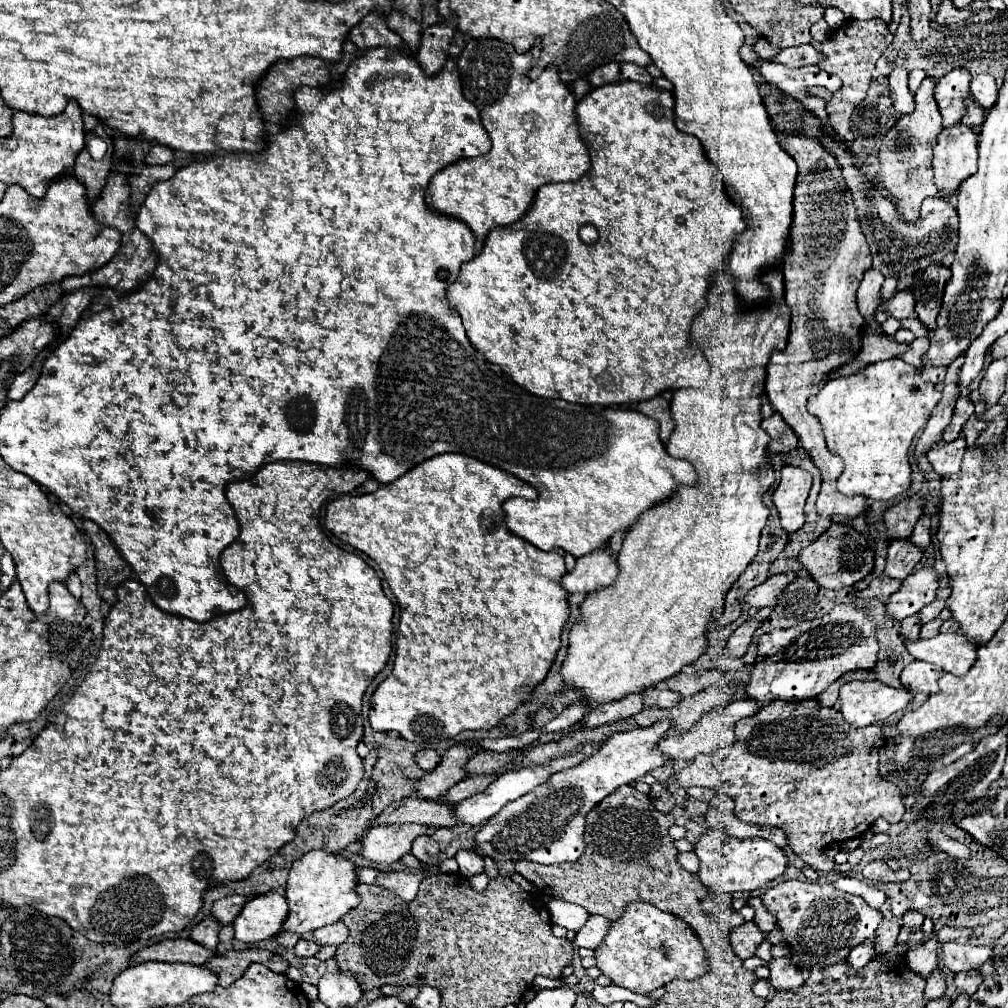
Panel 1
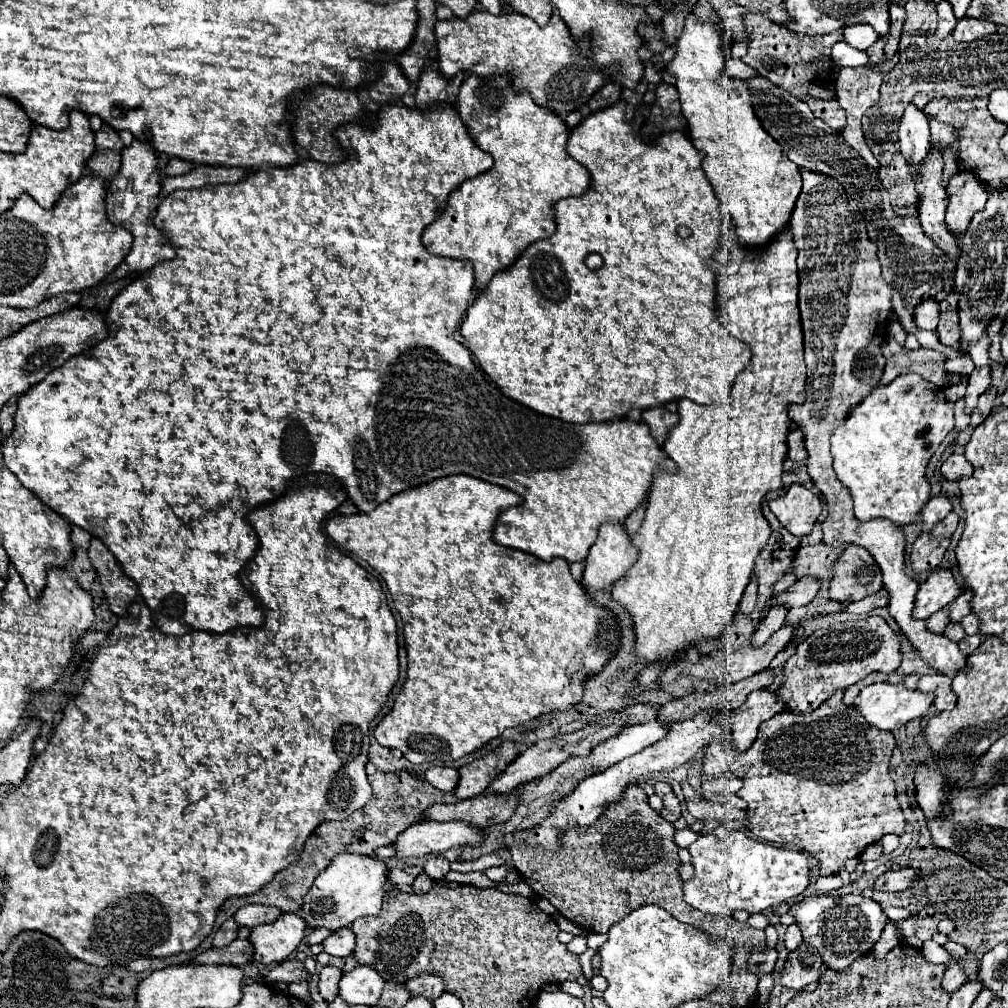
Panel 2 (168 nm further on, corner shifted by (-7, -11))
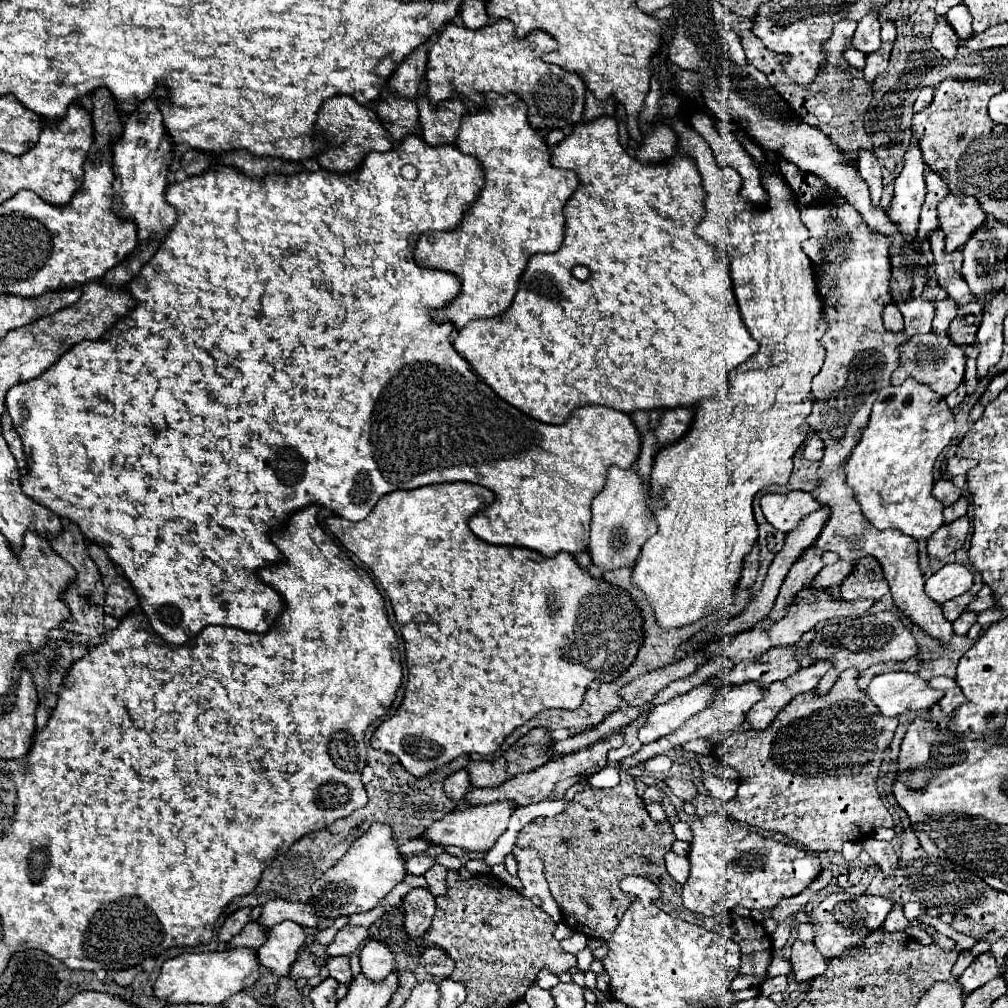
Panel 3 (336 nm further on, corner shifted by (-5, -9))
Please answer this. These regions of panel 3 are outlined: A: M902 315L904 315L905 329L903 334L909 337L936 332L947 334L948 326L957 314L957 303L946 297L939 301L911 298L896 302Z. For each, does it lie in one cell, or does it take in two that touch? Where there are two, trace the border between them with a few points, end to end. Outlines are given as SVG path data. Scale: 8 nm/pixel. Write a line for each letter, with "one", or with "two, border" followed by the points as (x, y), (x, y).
A: two, border (933, 301), (934, 313), (930, 324), (931, 331)

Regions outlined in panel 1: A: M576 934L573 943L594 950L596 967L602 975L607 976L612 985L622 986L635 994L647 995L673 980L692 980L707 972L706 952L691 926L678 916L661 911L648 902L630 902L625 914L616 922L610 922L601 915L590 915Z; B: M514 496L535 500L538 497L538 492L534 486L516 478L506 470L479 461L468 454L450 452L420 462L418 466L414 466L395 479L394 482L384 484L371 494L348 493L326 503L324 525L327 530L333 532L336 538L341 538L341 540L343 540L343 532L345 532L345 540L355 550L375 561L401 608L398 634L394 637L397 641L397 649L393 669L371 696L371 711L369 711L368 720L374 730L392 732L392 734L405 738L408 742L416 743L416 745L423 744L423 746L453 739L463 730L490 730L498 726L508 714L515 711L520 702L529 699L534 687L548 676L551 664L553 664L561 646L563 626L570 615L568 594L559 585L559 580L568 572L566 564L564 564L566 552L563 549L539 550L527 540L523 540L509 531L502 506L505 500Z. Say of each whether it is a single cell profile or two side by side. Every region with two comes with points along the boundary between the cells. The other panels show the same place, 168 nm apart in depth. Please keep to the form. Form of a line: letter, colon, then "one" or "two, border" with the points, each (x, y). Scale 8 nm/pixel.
A: two, border (610, 922), (607, 933), (594, 951)
B: one

